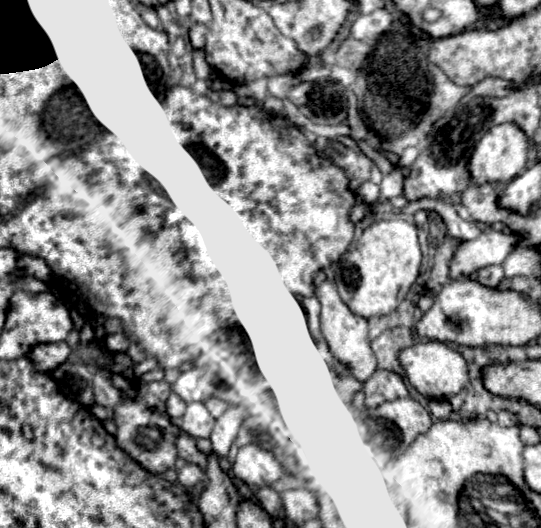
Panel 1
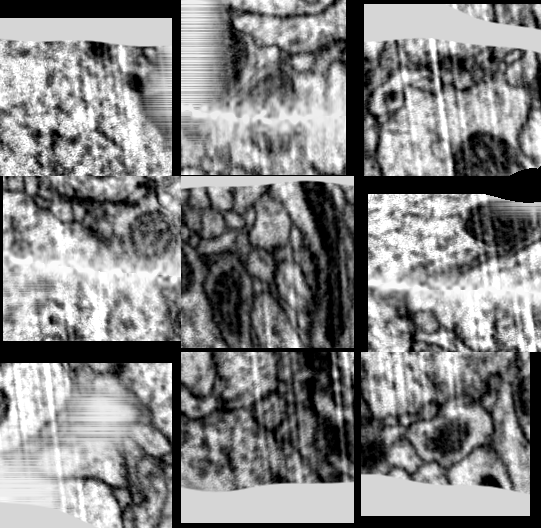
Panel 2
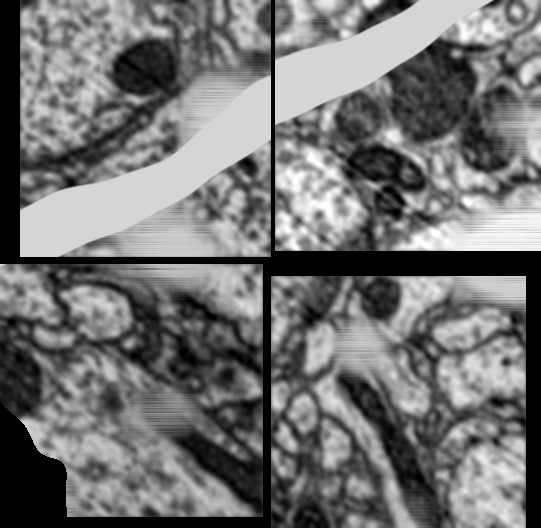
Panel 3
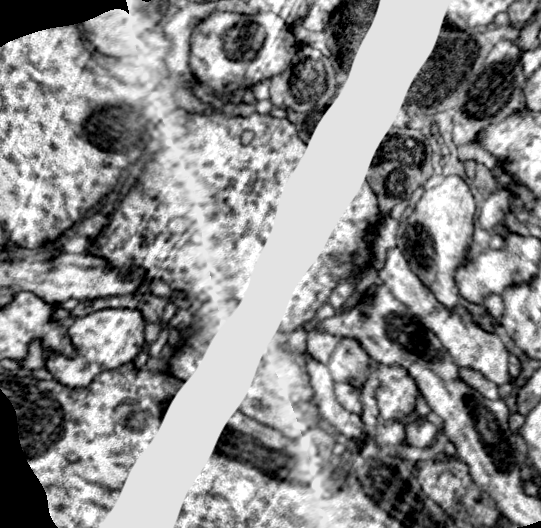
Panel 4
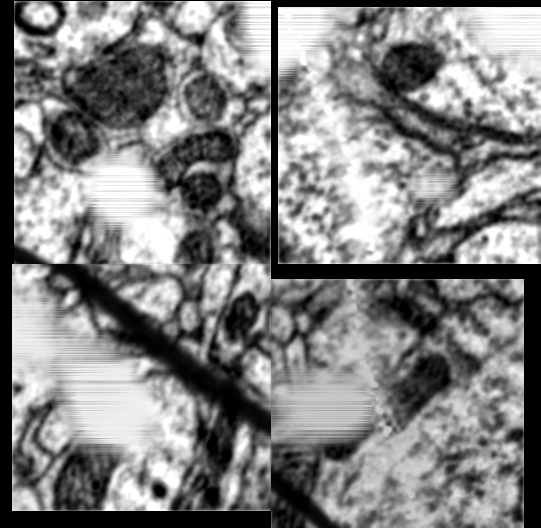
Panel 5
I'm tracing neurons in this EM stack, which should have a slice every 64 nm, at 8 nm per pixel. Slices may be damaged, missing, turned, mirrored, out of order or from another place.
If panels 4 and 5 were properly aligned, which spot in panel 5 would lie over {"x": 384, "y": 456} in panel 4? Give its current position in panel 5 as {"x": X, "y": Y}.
{"x": 277, "y": 457}

